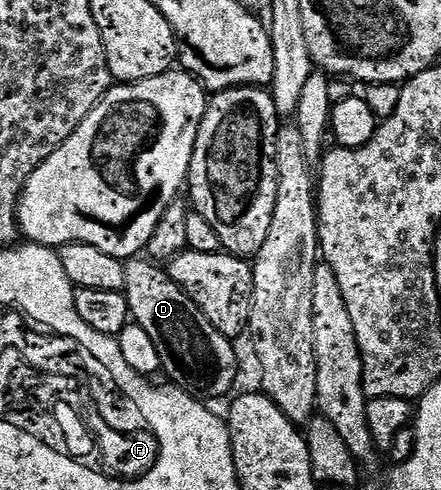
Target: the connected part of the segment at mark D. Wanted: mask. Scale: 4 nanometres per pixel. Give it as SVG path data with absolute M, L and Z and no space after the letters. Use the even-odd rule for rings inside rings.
M133 257L124 263L126 281L124 296L128 298L128 314L134 323L146 331L147 336L154 341L154 346L161 359L160 371L168 374L173 384L184 391L189 391L201 401L220 399L236 383L236 351L233 340L226 338L210 321L206 321L206 313L190 301L190 297L168 275L163 266L149 261L144 257Z

